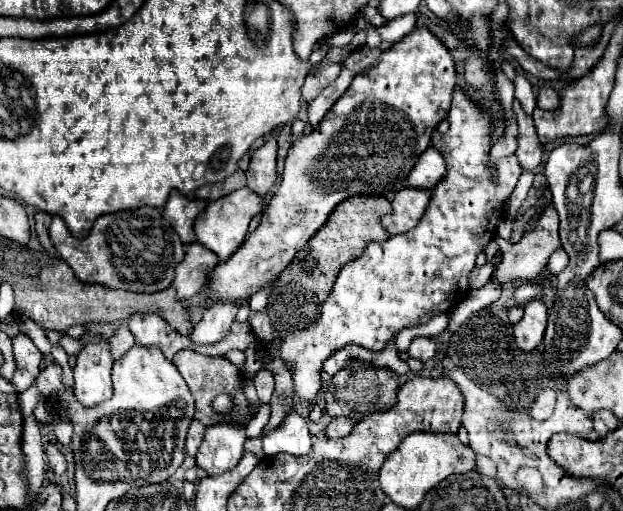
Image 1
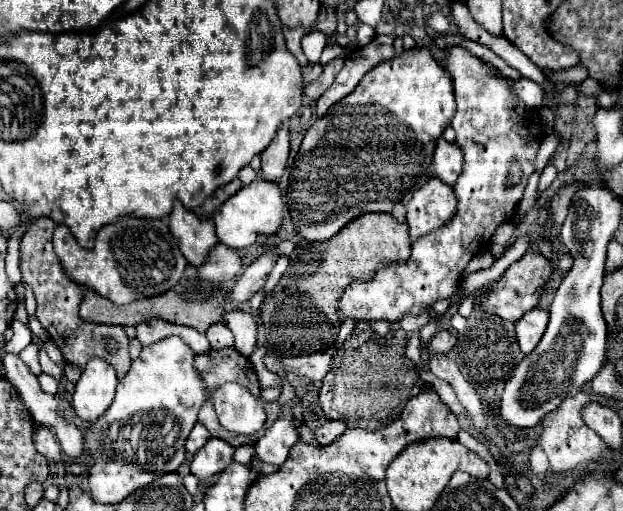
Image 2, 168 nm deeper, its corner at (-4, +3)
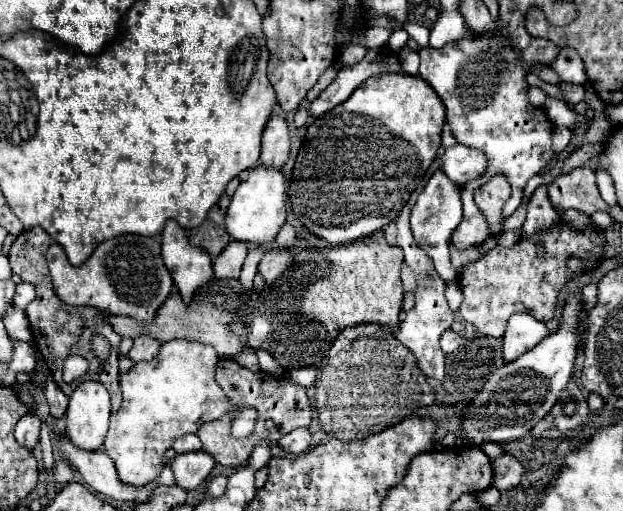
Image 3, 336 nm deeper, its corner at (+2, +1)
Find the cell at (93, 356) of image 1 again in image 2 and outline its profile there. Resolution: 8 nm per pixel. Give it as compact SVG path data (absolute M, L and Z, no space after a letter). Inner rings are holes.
M92 357L80 375L72 397L76 415L86 423L96 421L112 405L116 383L114 367L100 357Z

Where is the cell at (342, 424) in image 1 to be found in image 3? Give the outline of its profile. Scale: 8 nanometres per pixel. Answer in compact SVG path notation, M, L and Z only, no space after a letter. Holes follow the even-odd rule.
M294 429L290 433L286 433L286 437L282 437L278 441L278 445L292 455L300 455L302 451L306 451L310 447L310 431L308 429Z

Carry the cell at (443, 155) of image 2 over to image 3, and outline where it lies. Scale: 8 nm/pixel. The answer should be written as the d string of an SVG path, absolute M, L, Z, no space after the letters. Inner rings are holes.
M454 145L442 155L442 171L456 185L464 185L472 179L478 179L486 171L486 163L488 157L482 151L470 149L466 145Z

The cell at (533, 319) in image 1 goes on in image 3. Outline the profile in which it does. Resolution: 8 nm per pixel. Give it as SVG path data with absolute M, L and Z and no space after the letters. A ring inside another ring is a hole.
M514 313L508 321L504 339L502 339L502 357L504 361L514 361L528 349L536 347L542 339L550 335L548 327L534 319L528 313Z

